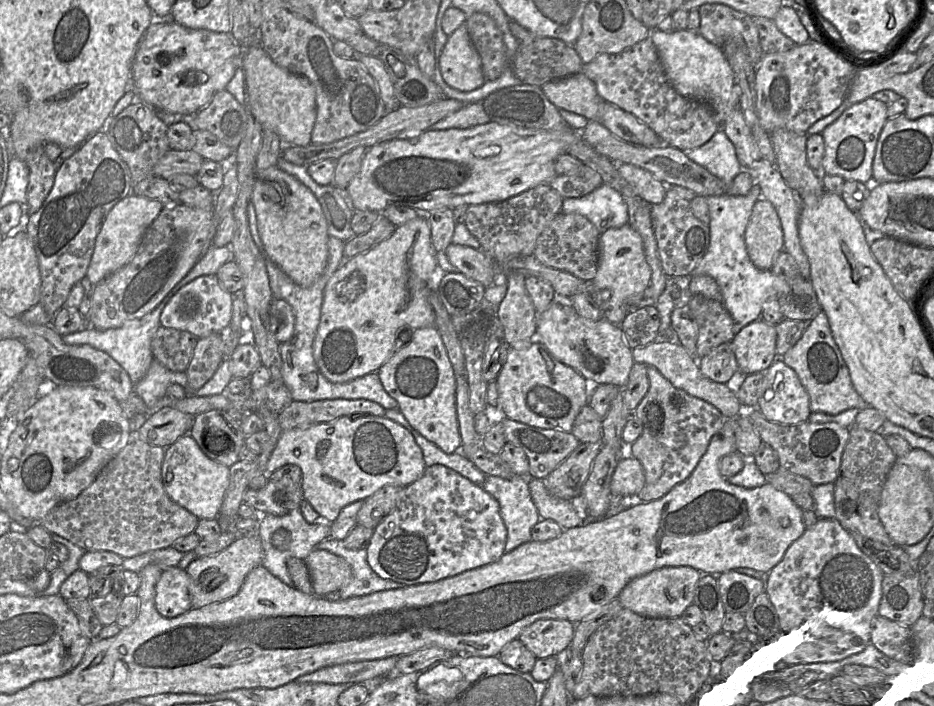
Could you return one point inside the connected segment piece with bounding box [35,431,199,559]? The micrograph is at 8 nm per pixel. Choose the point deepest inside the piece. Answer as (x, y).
(126, 510)

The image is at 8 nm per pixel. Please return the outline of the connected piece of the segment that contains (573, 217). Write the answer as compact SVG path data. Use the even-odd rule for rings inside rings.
M560 212L540 234L533 255L544 265L591 282L597 271L600 233L586 217L577 213Z

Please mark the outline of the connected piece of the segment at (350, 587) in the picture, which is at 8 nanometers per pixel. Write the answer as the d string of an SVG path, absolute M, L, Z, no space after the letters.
M328 538L320 542L317 549L329 551L345 559L352 569L351 581L339 590L342 600L372 594L379 591L401 589L406 585L378 576L367 562L366 549L351 550L342 540Z

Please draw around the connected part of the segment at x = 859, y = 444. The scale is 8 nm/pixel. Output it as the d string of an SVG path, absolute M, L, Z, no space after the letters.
M855 425L849 429L850 438L842 455L840 476L835 482L835 518L850 533L858 533L886 546L895 546L880 521L878 509L882 490L897 457L878 432Z

